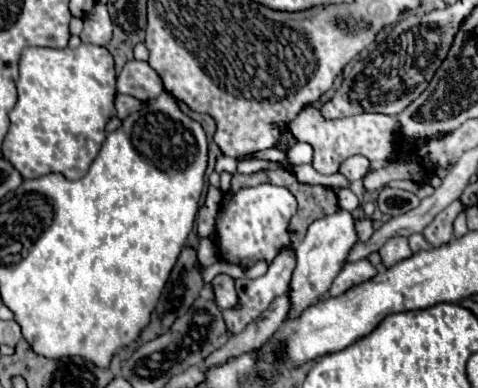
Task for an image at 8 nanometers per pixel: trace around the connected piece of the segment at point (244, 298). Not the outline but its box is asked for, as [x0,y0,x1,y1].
[222,249,294,333]

